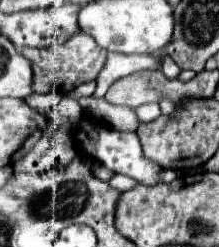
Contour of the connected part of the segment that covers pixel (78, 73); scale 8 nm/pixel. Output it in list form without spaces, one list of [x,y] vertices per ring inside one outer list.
[[[76,33],[66,43],[54,45],[48,49],[24,47],[22,55],[32,61],[32,69],[34,69],[34,81],[32,83],[34,83],[36,93],[56,93],[56,91],[68,93],[82,83],[96,81],[98,73],[106,65],[108,51],[102,49],[100,45],[96,45],[96,41],[92,37],[88,37],[86,33]]]

